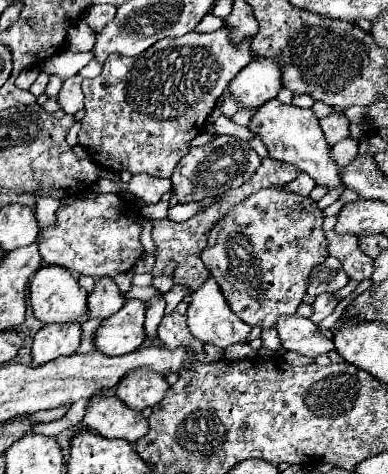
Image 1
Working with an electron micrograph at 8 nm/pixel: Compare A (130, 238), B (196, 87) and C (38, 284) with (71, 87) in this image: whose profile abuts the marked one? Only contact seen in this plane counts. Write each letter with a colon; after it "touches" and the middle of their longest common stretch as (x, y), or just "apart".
A: apart
B: touches (82, 93)
C: apart

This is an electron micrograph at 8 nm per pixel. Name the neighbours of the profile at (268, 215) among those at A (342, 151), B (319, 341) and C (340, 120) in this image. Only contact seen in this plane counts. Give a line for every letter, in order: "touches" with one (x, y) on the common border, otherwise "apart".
A: apart
B: touches (281, 314)
C: apart

